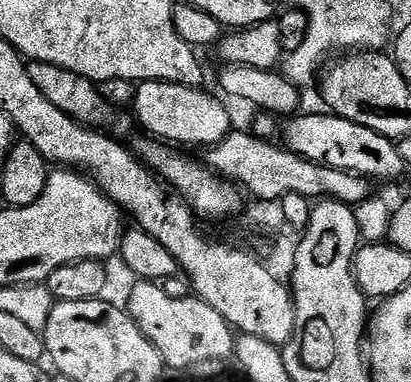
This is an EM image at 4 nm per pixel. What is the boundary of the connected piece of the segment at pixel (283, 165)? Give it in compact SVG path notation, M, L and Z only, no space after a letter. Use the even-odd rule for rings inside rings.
M231 131L230 135L205 153L207 156L204 160L219 176L229 180L231 184L238 185L247 197L254 196L252 198L255 201L280 201L295 192L307 198L329 198L351 206L363 204L365 200L371 199L372 184L369 179L353 176L344 170L314 164L294 152L286 151L285 147L278 145L277 148L274 142L261 140L249 131L246 132Z

